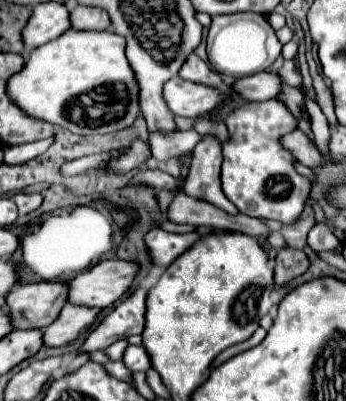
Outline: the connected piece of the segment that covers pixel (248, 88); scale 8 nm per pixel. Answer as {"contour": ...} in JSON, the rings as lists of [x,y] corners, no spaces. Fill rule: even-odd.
{"contour":[[[260,72],[252,74],[250,78],[238,78],[232,84],[232,88],[242,100],[256,100],[256,102],[278,96],[280,86],[282,86],[280,76],[274,76],[272,72]]]}

